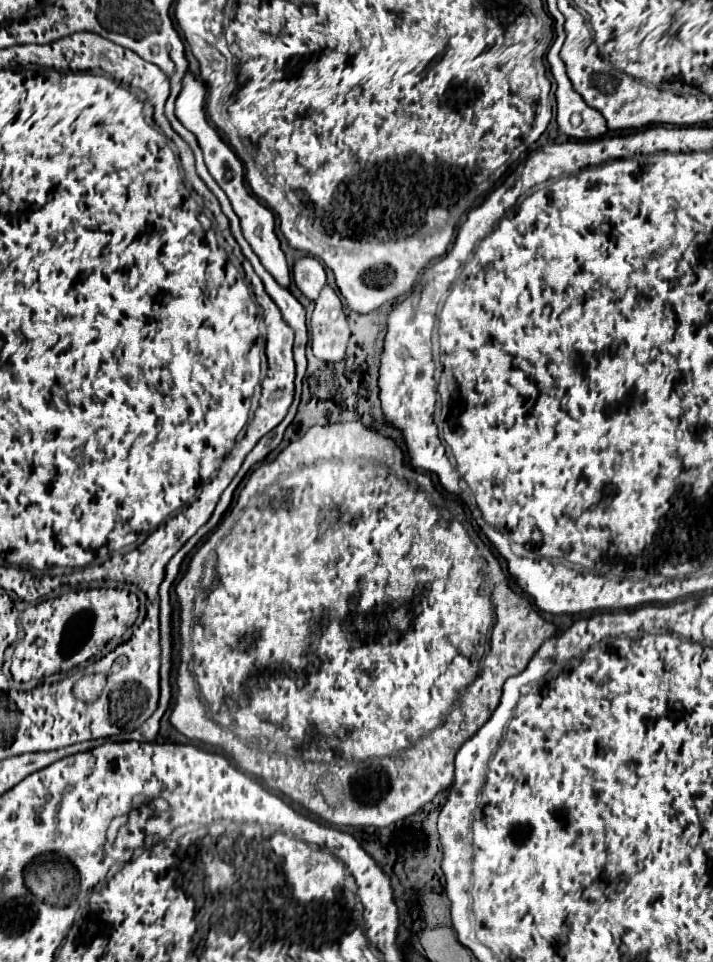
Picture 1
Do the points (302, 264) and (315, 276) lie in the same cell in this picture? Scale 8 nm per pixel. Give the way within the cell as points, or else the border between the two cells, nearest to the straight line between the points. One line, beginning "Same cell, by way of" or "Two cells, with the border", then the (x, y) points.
Same cell, by way of (311, 267)

